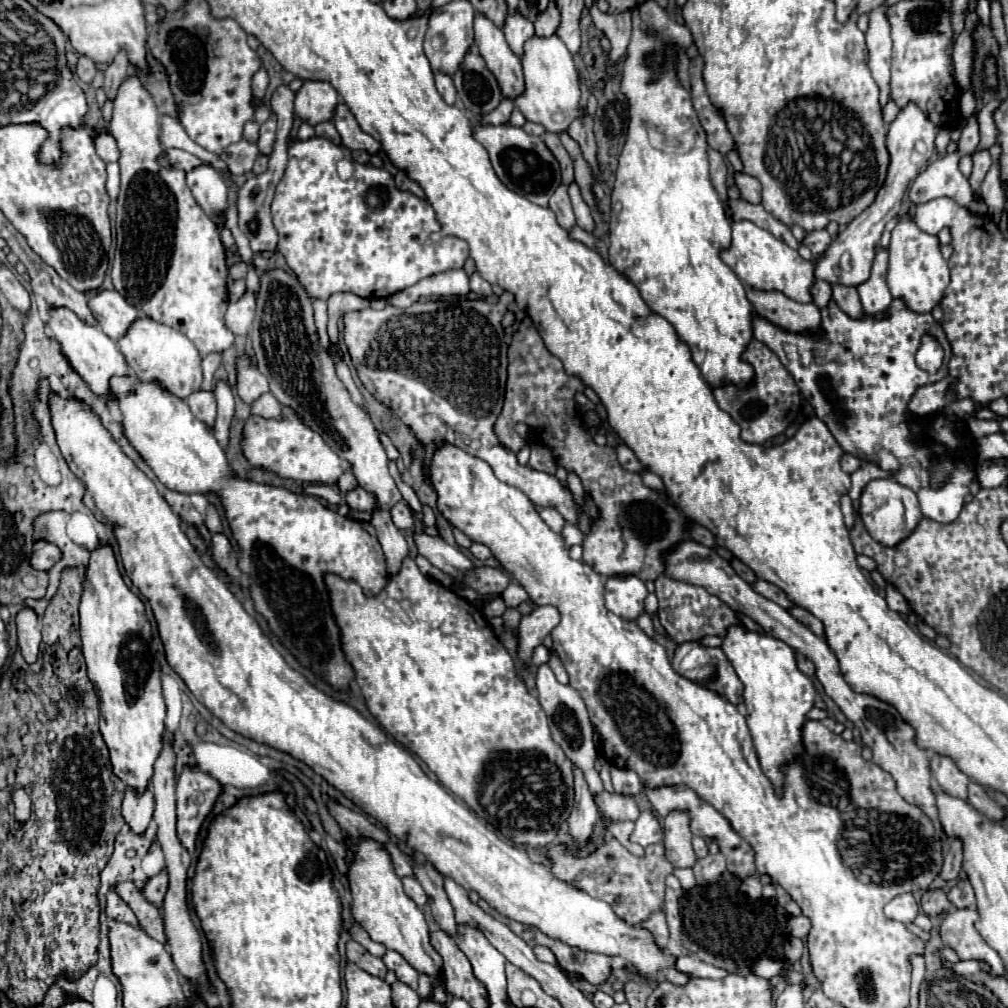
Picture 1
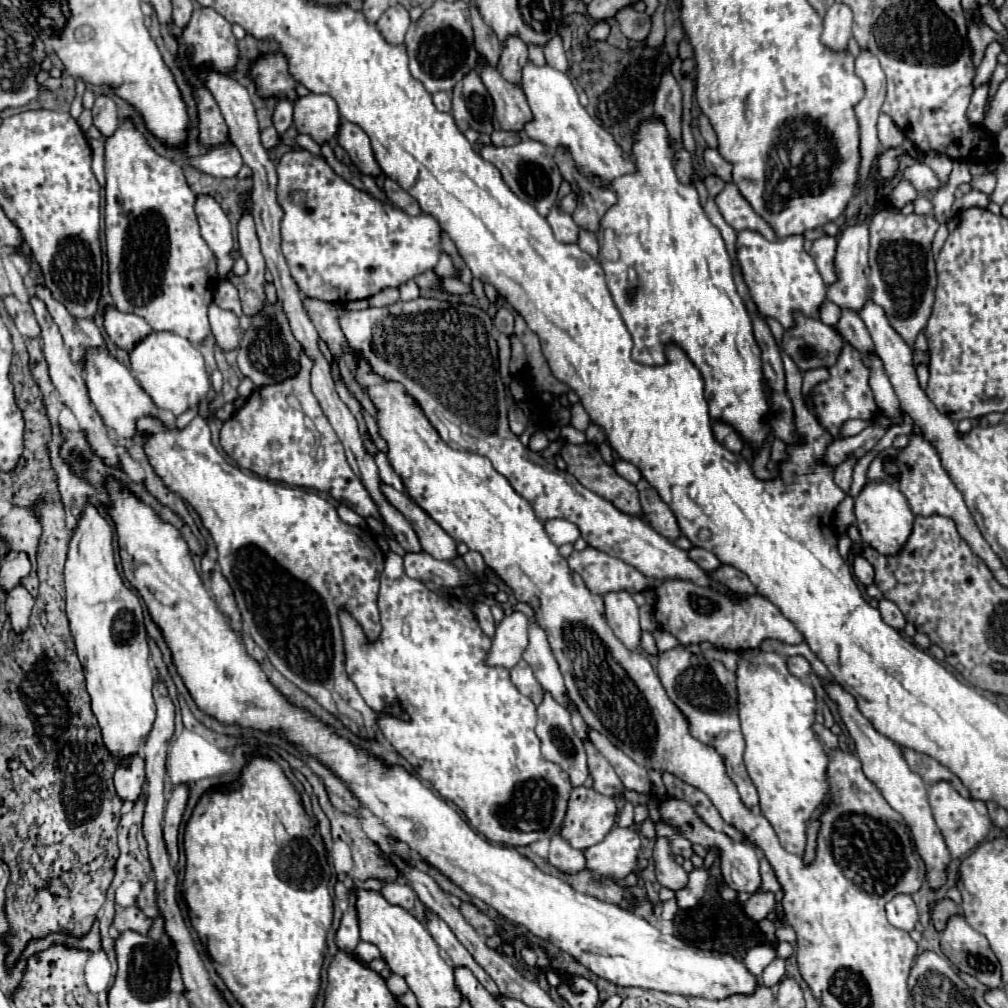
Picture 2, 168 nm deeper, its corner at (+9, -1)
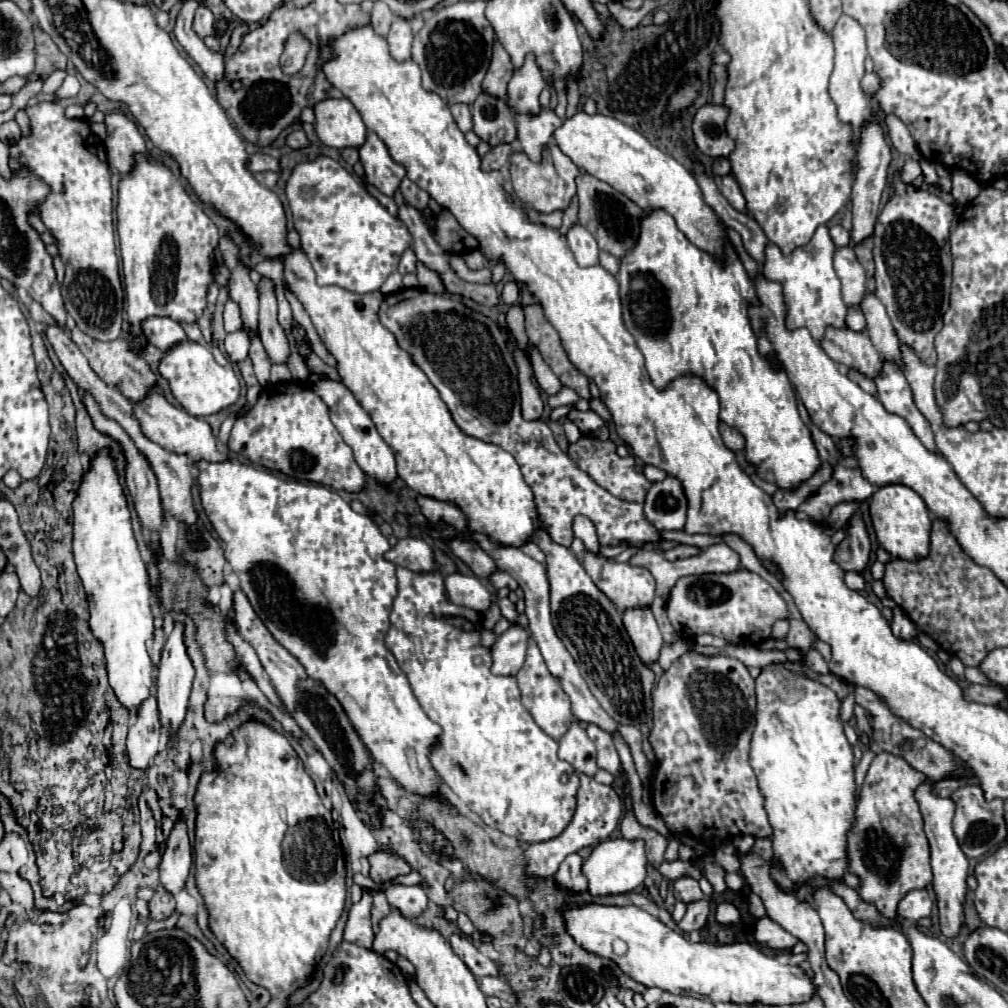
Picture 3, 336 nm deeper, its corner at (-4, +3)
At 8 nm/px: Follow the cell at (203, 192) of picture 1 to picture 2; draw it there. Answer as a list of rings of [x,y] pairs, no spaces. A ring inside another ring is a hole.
[[[210,196],[196,198],[196,214],[198,214],[202,238],[216,256],[218,276],[220,280],[226,280],[234,266],[234,256],[232,256],[234,238],[232,238],[230,220],[222,212],[220,204]]]

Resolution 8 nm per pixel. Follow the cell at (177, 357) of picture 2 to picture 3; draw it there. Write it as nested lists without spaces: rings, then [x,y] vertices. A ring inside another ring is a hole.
[[[193,340],[177,342],[167,350],[159,360],[159,374],[169,382],[169,388],[175,400],[191,414],[191,416],[209,416],[215,414],[239,398],[239,380],[231,368],[223,368],[215,362],[211,350]]]

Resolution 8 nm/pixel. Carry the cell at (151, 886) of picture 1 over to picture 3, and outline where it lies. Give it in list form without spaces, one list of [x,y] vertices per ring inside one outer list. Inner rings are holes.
[[[155,890],[151,902],[149,902],[149,912],[153,920],[165,920],[173,914],[175,910],[175,898],[167,890]]]

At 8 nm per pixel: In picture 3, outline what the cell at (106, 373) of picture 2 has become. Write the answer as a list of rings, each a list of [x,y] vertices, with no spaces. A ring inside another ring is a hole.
[[[151,390],[151,394],[147,394],[147,398],[143,398],[143,402],[133,402],[133,418],[139,422],[143,434],[159,444],[161,448],[169,450],[169,452],[177,452],[177,454],[189,454],[193,456],[193,460],[209,460],[209,462],[221,462],[225,460],[225,454],[217,452],[215,446],[215,436],[211,434],[211,428],[207,422],[187,414],[183,408],[173,406],[163,394]]]

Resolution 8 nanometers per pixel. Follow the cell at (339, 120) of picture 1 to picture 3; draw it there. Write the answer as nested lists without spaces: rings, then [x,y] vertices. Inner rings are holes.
[[[367,132],[367,140],[359,148],[359,154],[361,154],[367,182],[377,186],[383,194],[393,196],[401,180],[405,178],[405,168],[393,162],[383,140],[375,132]]]

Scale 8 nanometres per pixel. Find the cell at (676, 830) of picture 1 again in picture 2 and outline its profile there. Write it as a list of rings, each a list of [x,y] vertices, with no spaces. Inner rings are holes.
[[[666,838],[656,840],[654,864],[656,864],[656,878],[660,886],[678,892],[688,884],[688,874],[680,864],[674,862],[674,854],[670,852],[670,842]]]

